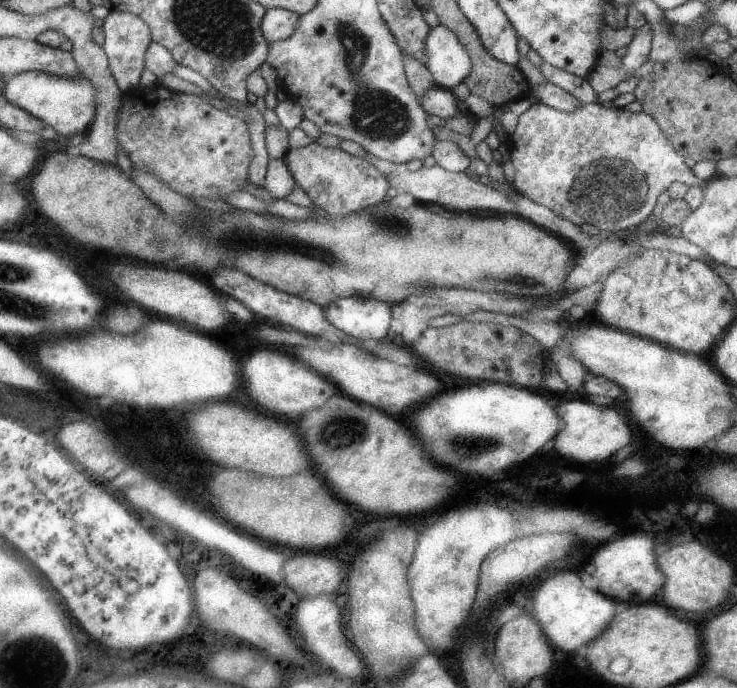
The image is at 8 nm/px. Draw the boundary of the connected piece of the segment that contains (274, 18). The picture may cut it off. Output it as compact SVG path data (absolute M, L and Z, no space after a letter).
M283 8L269 9L262 22L262 30L268 42L285 41L295 35L301 16Z

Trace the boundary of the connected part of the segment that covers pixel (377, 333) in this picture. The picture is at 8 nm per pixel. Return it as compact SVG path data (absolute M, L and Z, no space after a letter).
M365 296L338 299L326 308L327 320L363 342L385 340L391 332L391 304Z

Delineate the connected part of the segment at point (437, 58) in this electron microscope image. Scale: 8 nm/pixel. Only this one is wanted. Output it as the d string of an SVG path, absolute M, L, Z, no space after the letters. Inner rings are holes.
M445 26L429 28L425 50L429 56L427 68L436 87L452 91L471 71L465 48L457 42L455 34Z

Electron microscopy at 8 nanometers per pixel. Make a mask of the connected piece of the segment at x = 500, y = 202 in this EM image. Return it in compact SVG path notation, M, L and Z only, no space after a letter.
M405 164L398 165L396 170L385 174L389 184L400 193L413 194L419 202L429 206L438 207L441 210L453 210L453 212L507 212L507 214L516 215L515 206L511 198L505 192L497 192L491 186L483 186L474 176L465 172L448 172L437 165L432 168L420 168L415 172L407 169Z

